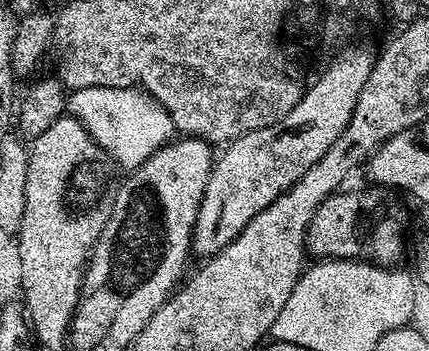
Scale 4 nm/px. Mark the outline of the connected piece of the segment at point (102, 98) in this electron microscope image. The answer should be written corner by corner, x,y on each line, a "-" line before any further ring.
88,87
87,89
76,89
68,97
69,116
76,118
92,135
92,139
97,145
110,154
115,166
126,168
126,171
133,171
148,160
158,149
170,144
175,136
176,130
170,112
160,104
155,97
150,97
143,93
141,88
117,89
116,87

